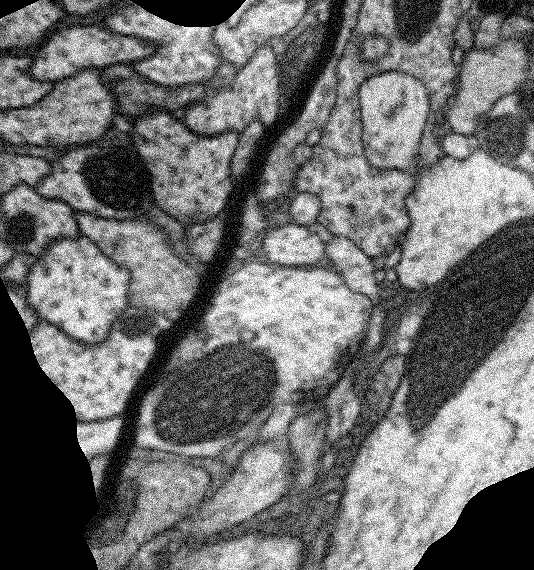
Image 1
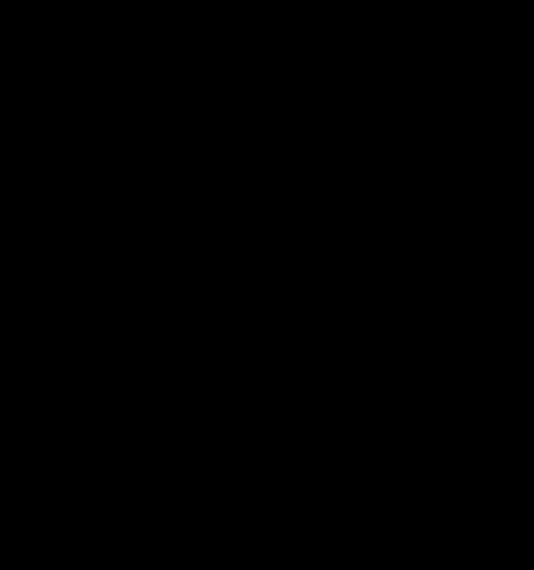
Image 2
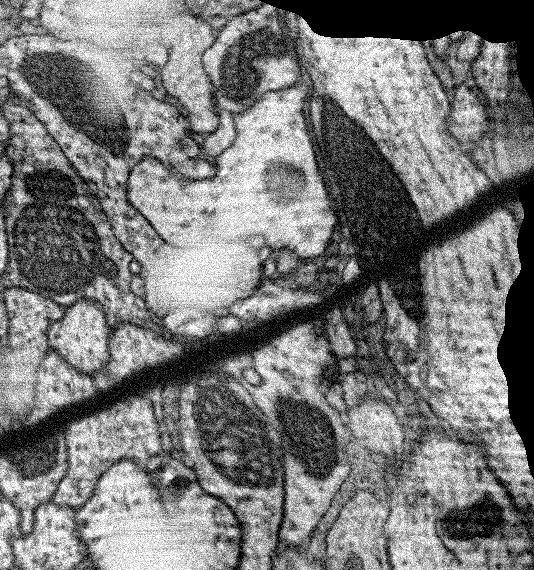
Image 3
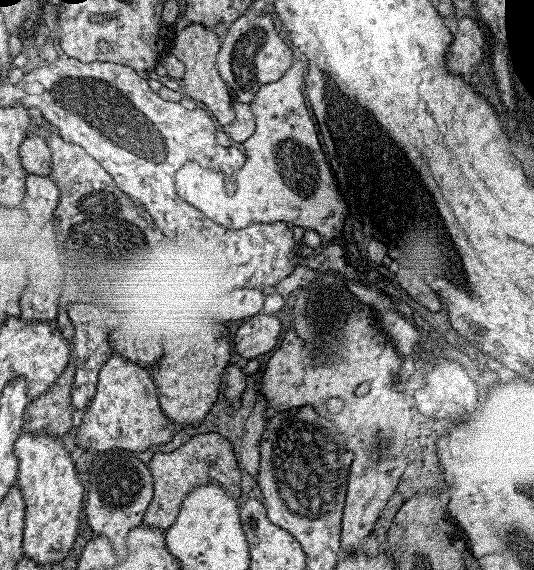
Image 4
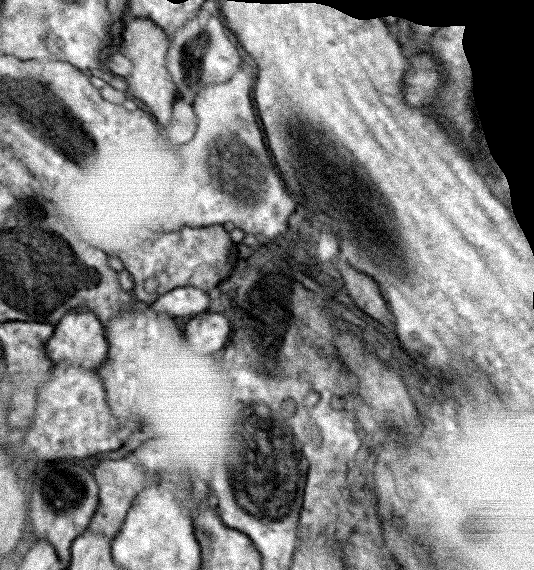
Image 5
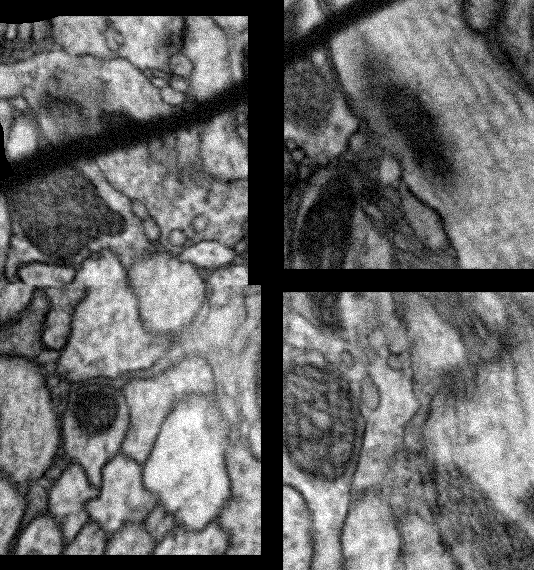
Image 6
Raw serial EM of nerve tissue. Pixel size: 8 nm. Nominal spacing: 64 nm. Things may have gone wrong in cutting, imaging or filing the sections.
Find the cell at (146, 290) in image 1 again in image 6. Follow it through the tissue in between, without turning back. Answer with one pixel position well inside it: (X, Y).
(150, 401)

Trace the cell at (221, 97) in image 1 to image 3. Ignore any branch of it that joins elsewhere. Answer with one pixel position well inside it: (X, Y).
(30, 316)

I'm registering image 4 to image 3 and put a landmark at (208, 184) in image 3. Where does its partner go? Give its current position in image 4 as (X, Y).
(242, 168)

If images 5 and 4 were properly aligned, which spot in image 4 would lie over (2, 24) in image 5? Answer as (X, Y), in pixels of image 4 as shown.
(63, 28)

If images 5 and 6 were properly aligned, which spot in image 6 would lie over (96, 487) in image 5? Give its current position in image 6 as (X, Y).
(127, 410)

